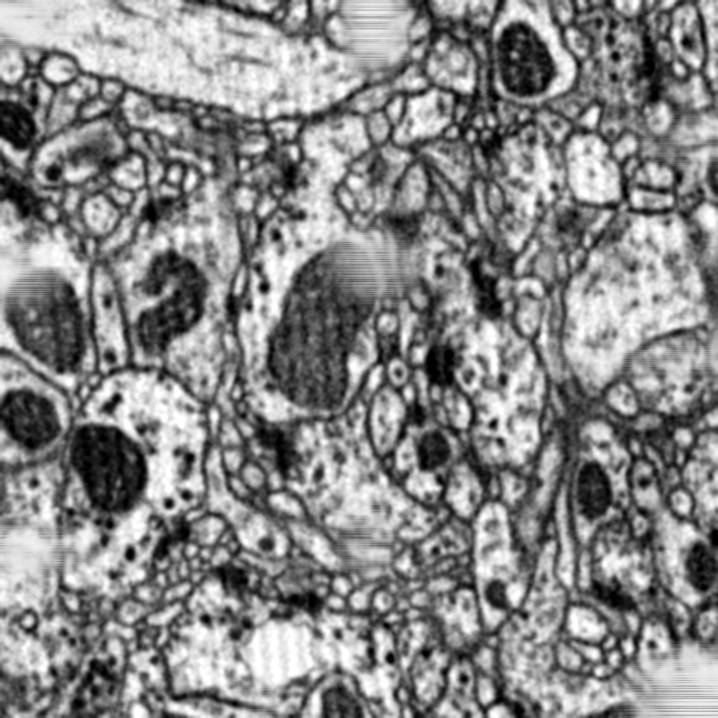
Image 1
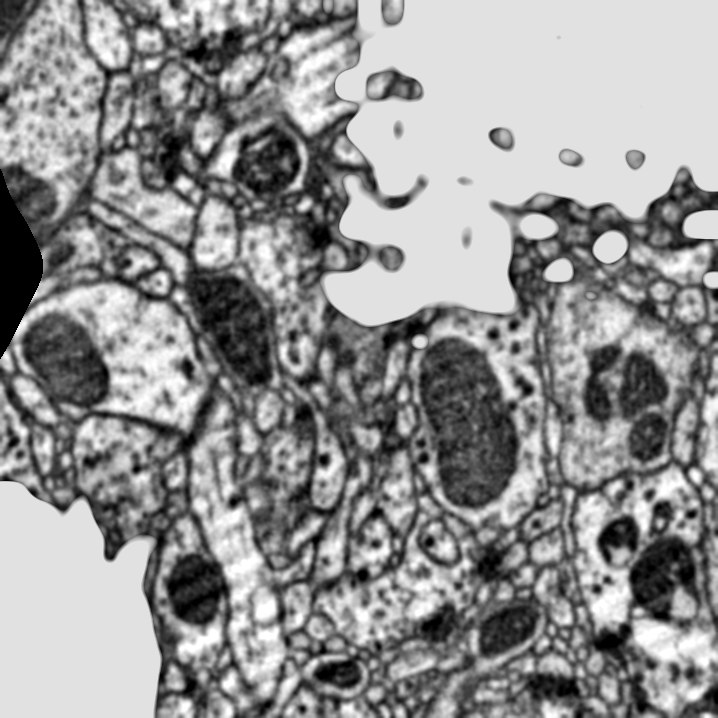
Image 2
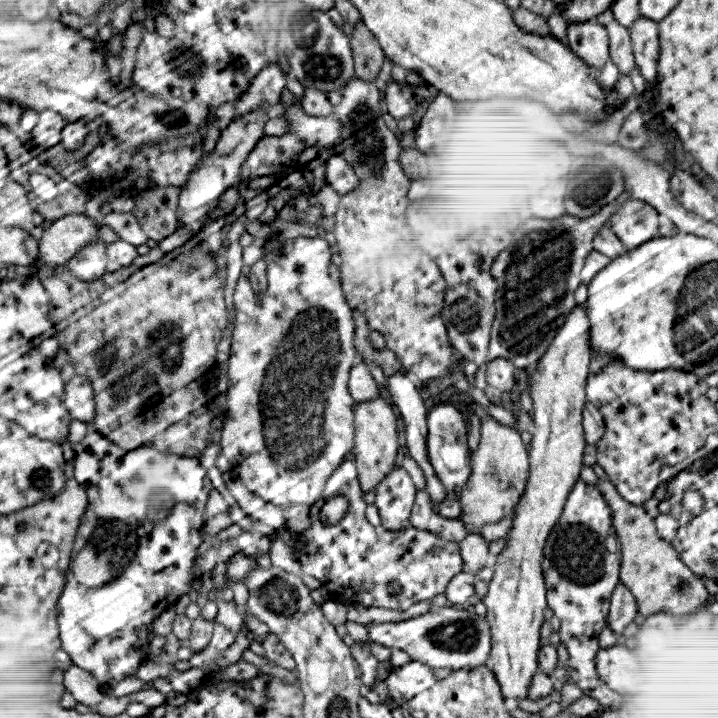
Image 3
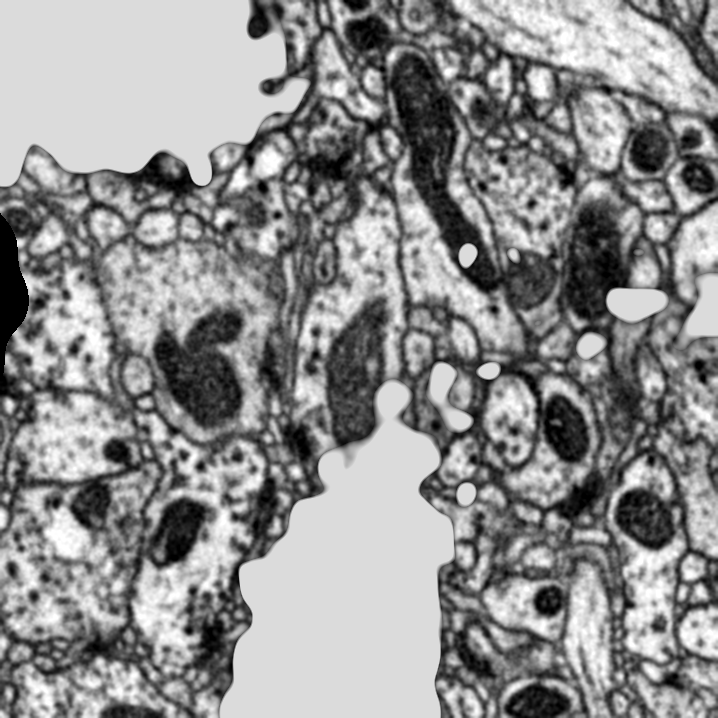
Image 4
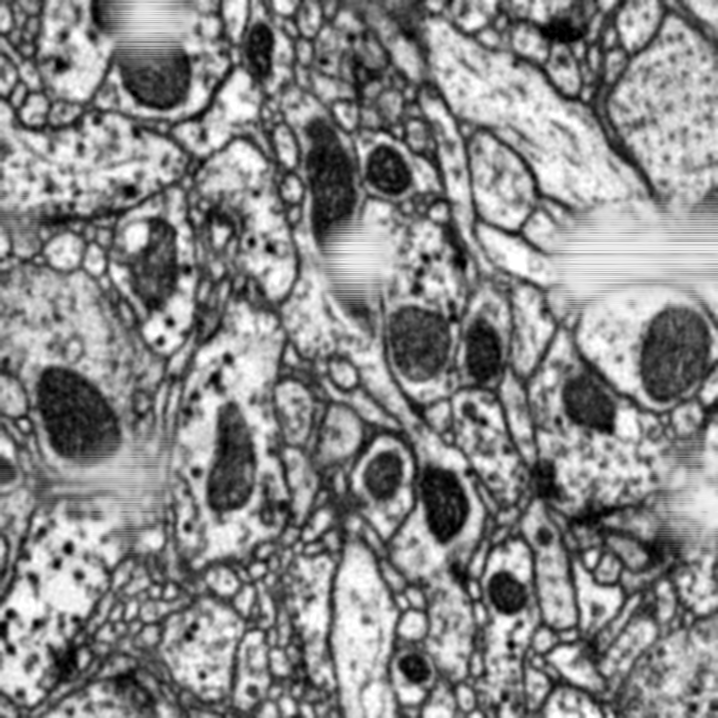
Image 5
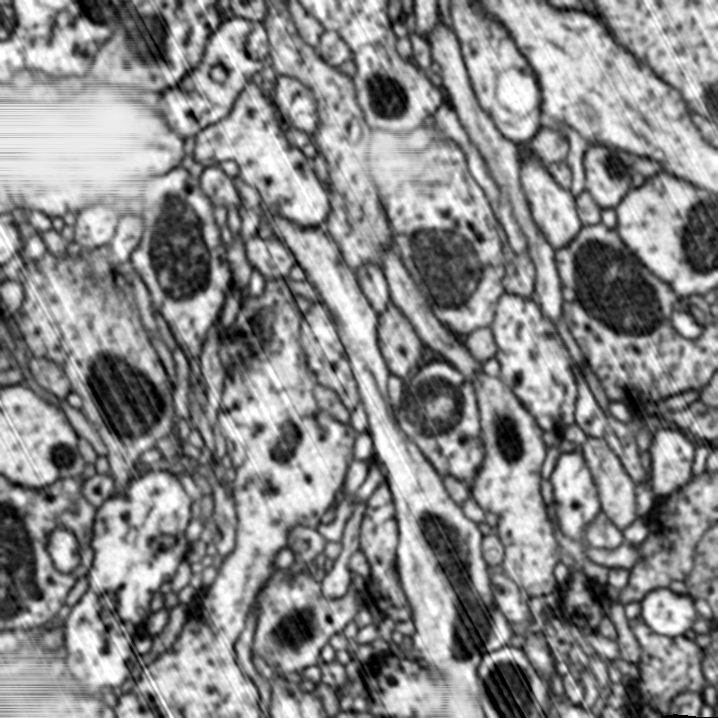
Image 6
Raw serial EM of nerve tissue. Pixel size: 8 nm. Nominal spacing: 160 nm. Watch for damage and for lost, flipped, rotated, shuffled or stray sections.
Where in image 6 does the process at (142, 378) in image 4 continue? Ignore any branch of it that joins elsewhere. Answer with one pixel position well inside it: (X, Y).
(47, 374)

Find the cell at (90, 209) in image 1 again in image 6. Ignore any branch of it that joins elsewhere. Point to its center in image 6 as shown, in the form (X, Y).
(94, 226)

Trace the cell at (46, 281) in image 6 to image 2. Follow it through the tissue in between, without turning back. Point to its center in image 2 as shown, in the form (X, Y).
(619, 372)

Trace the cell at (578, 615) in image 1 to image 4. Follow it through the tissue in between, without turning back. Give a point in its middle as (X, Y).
(709, 632)

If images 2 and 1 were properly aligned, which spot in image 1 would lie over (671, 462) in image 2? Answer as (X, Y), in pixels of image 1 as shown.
(115, 363)

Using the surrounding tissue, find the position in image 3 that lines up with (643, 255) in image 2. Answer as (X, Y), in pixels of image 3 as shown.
(130, 217)

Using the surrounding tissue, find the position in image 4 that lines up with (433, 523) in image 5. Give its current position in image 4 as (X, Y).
(561, 458)

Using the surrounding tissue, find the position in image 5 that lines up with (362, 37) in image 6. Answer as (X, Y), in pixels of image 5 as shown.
(363, 103)

